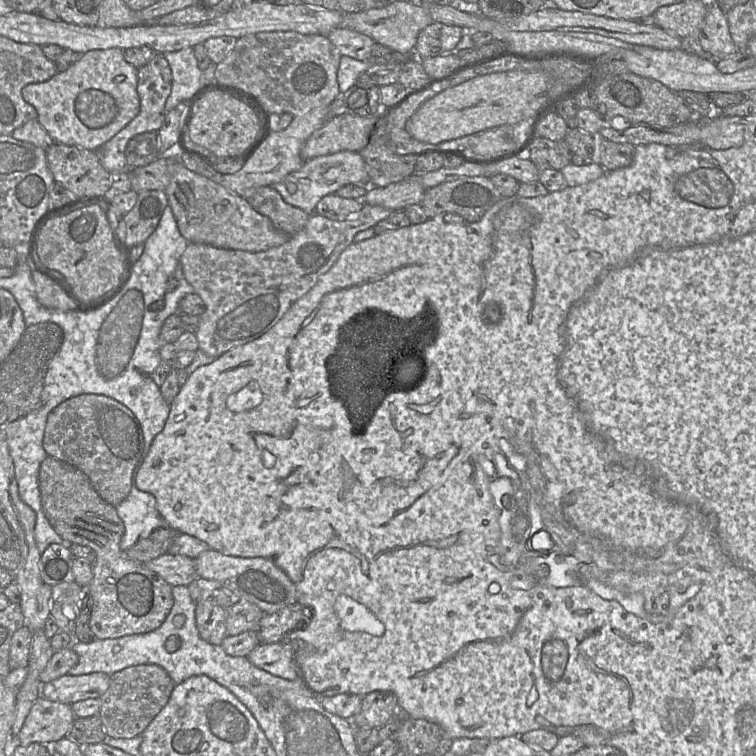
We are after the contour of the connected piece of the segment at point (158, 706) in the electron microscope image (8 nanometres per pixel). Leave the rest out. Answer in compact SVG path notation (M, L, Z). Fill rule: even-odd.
M155 664L129 666L112 674L108 689L100 697L99 716L106 735L112 738L130 739L142 734L167 704L175 685L168 673Z

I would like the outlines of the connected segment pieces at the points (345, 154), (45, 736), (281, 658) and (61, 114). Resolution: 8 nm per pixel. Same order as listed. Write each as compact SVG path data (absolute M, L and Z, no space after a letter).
M345 150L306 161L299 170L288 174L272 187L286 203L312 215L315 213L317 203L324 196L334 194L338 189L348 184L370 187L367 167L359 152Z
M40 696L31 707L16 743L53 745L67 736L74 719L71 705Z
M287 641L259 643L246 657L256 667L280 678L293 681L299 677L293 649Z
M97 49L83 53L67 70L57 72L49 80L26 85L22 89L22 96L36 109L37 120L52 141L97 151L138 115L140 100L137 83L137 68L126 61L122 49Z

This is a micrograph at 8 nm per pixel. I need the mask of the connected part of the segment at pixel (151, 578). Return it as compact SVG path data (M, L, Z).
M49 455L40 464L38 480L39 480L41 505L42 505L44 514L47 517L53 529L56 531L56 533L68 544L77 544L81 546L90 547L96 554L96 560L92 565L93 578L91 583L88 586L88 593L91 597L91 615L90 615L89 625L95 637L97 639L113 639L113 638L120 638L127 635L144 634L159 628L163 624L167 616L169 615L171 608L173 606L172 586L169 583L167 583L157 573L147 569L144 566L144 563L139 563L137 561L134 561L128 558L125 552L123 552L120 549L120 540L124 534L124 524L121 521L121 519L118 517L115 507L105 502L97 494L97 492L92 487L89 479L86 477L86 475L82 471Z

